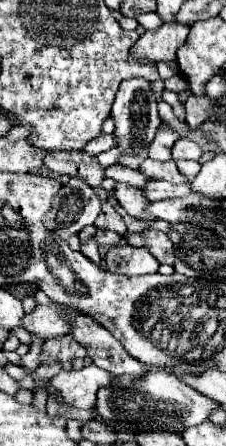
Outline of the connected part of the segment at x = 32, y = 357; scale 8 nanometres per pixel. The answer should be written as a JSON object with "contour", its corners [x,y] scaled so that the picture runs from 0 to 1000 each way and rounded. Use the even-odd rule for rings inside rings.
{"contour":[[[146,756],[146,774],[137,774],[128,791],[84,805],[84,818],[111,823],[119,832],[155,832],[173,823],[173,783],[181,783],[181,774],[190,774],[190,760]]]}

